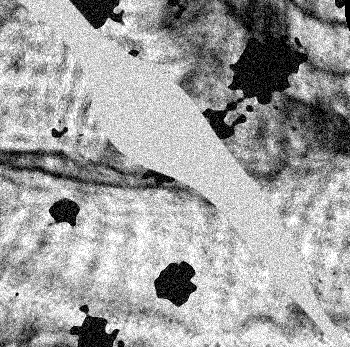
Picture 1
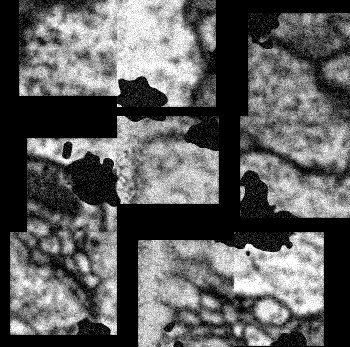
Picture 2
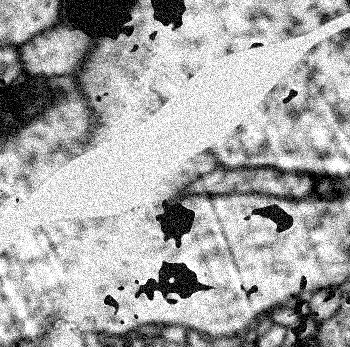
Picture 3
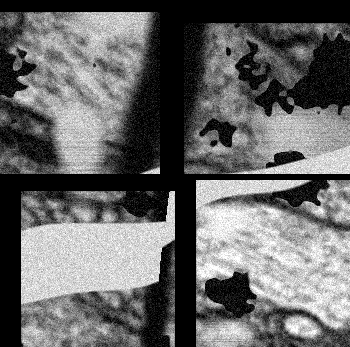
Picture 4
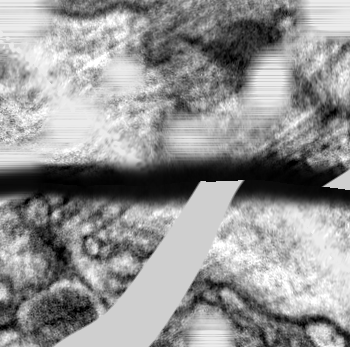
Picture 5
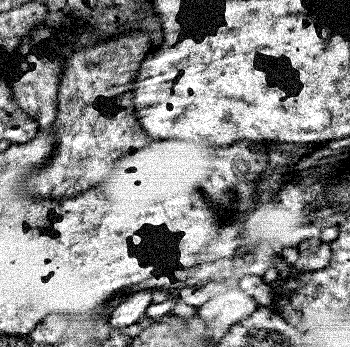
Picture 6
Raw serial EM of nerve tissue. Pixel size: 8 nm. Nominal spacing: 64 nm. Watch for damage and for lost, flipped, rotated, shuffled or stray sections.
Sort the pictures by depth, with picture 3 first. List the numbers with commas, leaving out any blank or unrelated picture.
3, 1, 5, 6, 2, 4

